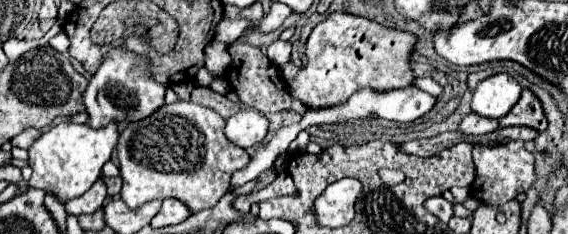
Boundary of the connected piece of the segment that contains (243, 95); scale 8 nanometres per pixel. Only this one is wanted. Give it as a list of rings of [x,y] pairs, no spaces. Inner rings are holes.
[[[237,40],[237,42],[229,44],[229,54],[233,56],[233,64],[229,68],[227,80],[229,80],[231,88],[239,94],[243,104],[257,108],[263,114],[279,112],[279,110],[294,110],[300,115],[305,114],[307,108],[289,94],[285,82],[281,80],[279,70],[275,68],[275,64],[259,48],[253,48],[253,46]],[[273,72],[275,72],[275,78],[273,78]]]

